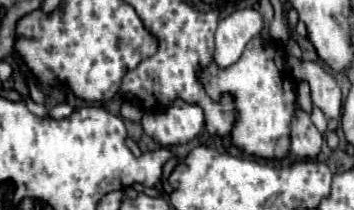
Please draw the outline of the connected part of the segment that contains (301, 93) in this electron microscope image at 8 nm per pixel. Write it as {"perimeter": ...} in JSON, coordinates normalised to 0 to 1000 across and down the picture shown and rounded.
{"perimeter":[[[864,386],[845,395],[836,438],[836,490],[853,510],[870,543],[881,529],[881,476],[876,457],[876,419]]]}

